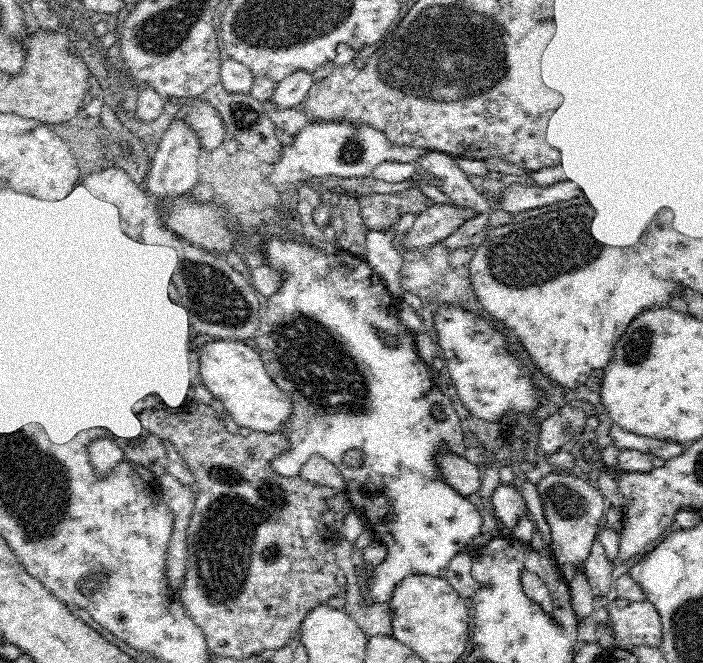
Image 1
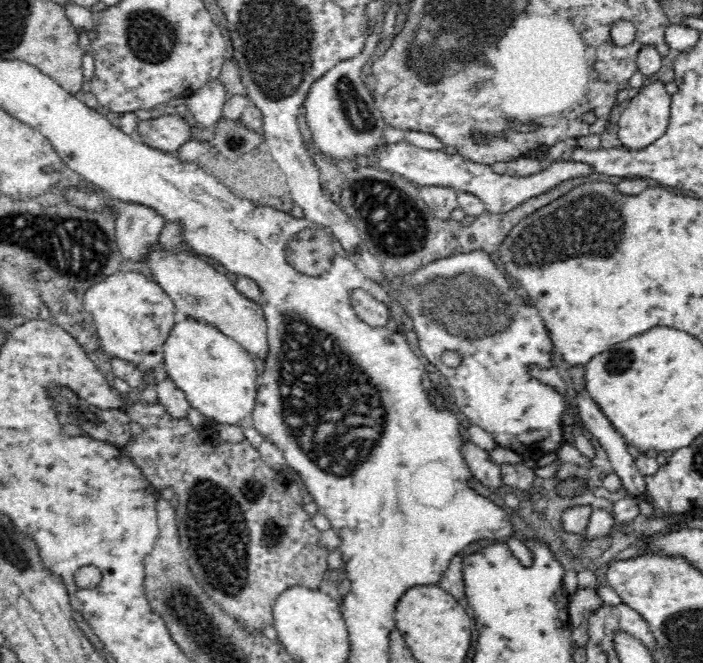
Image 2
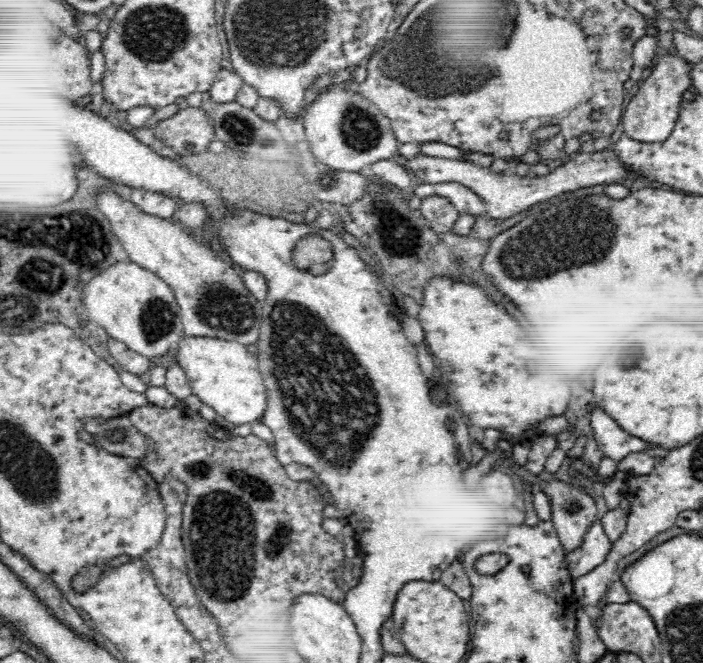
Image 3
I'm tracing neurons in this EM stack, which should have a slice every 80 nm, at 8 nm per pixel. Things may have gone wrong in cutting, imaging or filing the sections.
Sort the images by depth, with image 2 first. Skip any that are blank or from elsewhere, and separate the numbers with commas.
2, 3, 1

